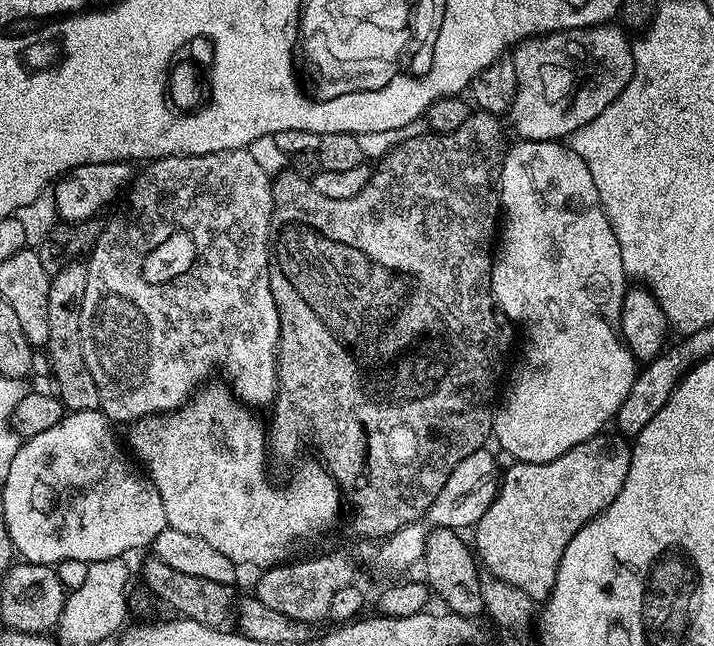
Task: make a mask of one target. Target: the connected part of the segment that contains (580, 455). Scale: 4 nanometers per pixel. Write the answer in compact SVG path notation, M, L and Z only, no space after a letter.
M619 434L608 435L591 436L553 461L541 464L516 462L511 465L513 468L503 469L500 488L496 491L494 502L490 502L490 510L486 510L486 514L482 514L474 526L475 555L483 567L484 564L488 567L491 575L508 582L510 586L518 586L522 594L530 594L534 601L547 600L558 578L562 554L566 546L570 546L570 538L574 538L574 534L578 534L586 522L594 519L599 512L604 512L606 506L618 498L618 490L622 490L622 482L626 482L626 474L630 474L632 449L629 441Z

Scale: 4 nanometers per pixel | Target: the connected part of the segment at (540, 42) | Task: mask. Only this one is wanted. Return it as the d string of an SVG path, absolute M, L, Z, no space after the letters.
M607 23L594 28L550 32L515 45L511 57L516 71L516 93L512 99L510 117L512 128L520 140L563 141L574 130L586 126L586 122L594 122L594 118L598 118L598 114L602 114L602 110L606 110L606 106L622 94L634 74L633 41L624 37L626 32L623 27L612 27L611 23Z

